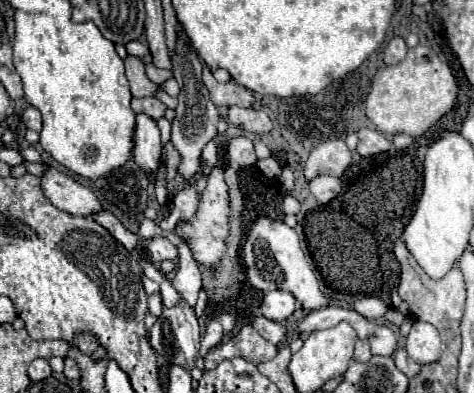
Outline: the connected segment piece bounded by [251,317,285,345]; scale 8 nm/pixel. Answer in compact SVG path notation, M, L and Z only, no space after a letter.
M253 317L251 325L253 325L267 341L271 341L271 343L275 343L275 345L277 345L279 341L283 341L283 337L285 337L285 327L279 325L279 323L275 323L275 321L269 321L269 319L265 319L265 317Z

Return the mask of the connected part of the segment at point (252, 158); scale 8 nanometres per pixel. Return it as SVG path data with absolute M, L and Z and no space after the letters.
M243 135L227 141L227 155L229 155L229 161L239 167L249 167L249 165L255 165L257 161L253 141Z

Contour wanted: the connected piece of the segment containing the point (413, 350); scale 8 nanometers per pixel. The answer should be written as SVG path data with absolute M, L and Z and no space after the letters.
M415 321L409 335L407 335L407 353L419 365L433 363L439 359L441 353L441 339L439 331L423 321Z

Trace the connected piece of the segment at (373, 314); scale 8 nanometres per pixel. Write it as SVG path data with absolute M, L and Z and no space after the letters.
M359 297L359 299L355 299L351 309L355 309L357 313L361 313L369 321L373 321L373 319L381 319L389 307L379 297Z

